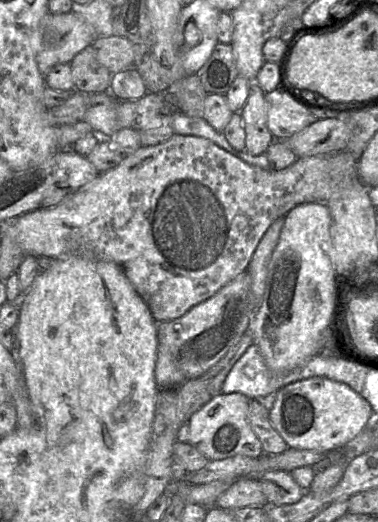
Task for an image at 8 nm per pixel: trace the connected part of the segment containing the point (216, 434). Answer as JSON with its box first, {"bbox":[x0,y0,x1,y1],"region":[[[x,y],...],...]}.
{"bbox":[187,392,264,461],"region":[[[221,392],[213,397],[187,420],[190,429],[188,443],[196,447],[209,461],[223,460],[236,455],[260,457],[264,451],[250,425],[249,402],[250,398],[239,392]]]}

